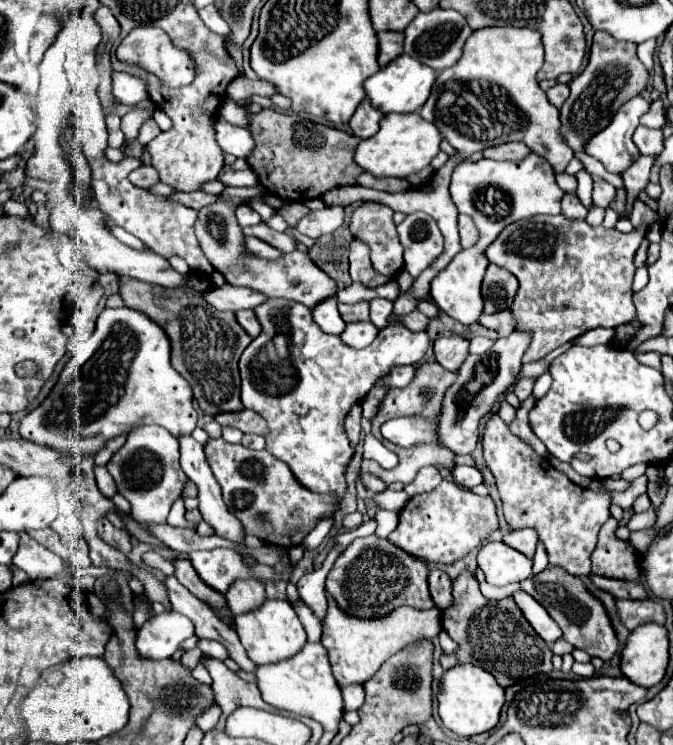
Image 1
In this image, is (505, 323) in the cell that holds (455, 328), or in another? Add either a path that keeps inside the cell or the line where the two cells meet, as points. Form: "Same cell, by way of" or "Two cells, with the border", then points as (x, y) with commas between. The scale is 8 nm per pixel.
Two cells, with the border (478, 322), (480, 325), (486, 327), (486, 329), (491, 329), (492, 331), (495, 331), (497, 333), (497, 338)

